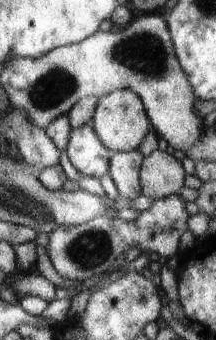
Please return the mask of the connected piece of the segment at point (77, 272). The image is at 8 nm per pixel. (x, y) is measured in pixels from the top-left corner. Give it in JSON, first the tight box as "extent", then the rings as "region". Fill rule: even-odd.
{"extent":[47,193,187,282],"region":[[[179,193],[174,196],[156,199],[151,206],[143,210],[139,220],[126,221],[117,215],[101,215],[77,226],[61,225],[48,234],[49,245],[47,252],[53,269],[69,281],[82,282],[85,279],[103,275],[115,259],[129,247],[141,248],[141,251],[153,254],[165,261],[177,251],[179,237],[187,229],[187,215],[185,215],[185,201]],[[93,249],[95,249],[95,267],[93,267]]]}

